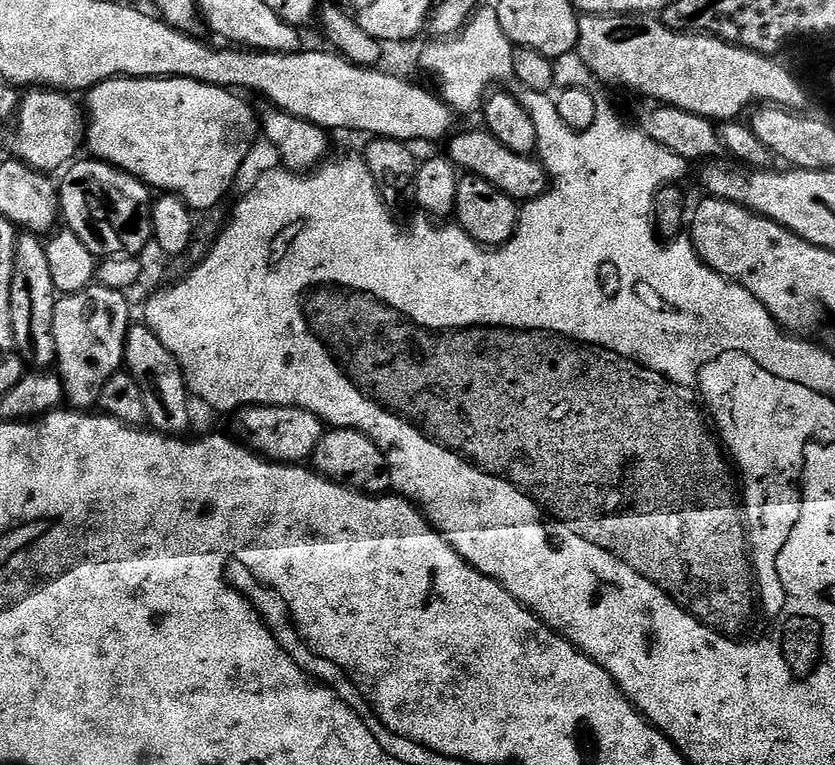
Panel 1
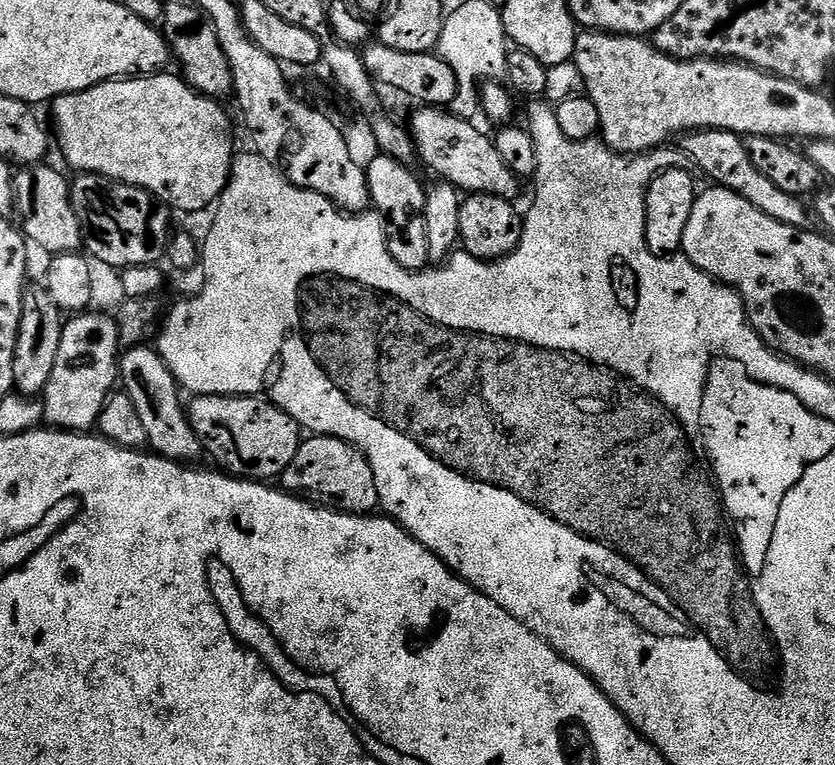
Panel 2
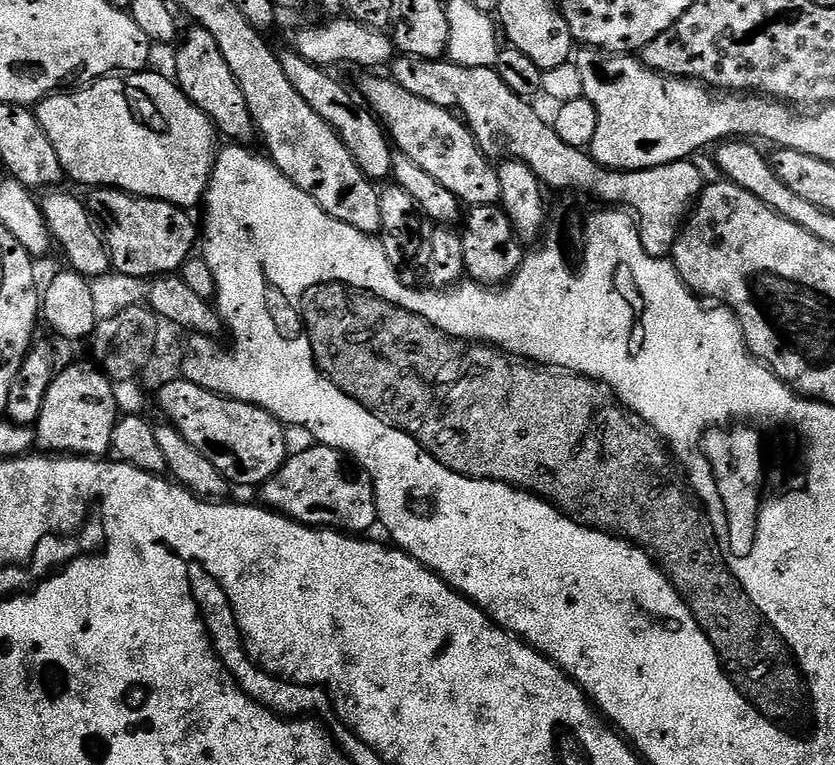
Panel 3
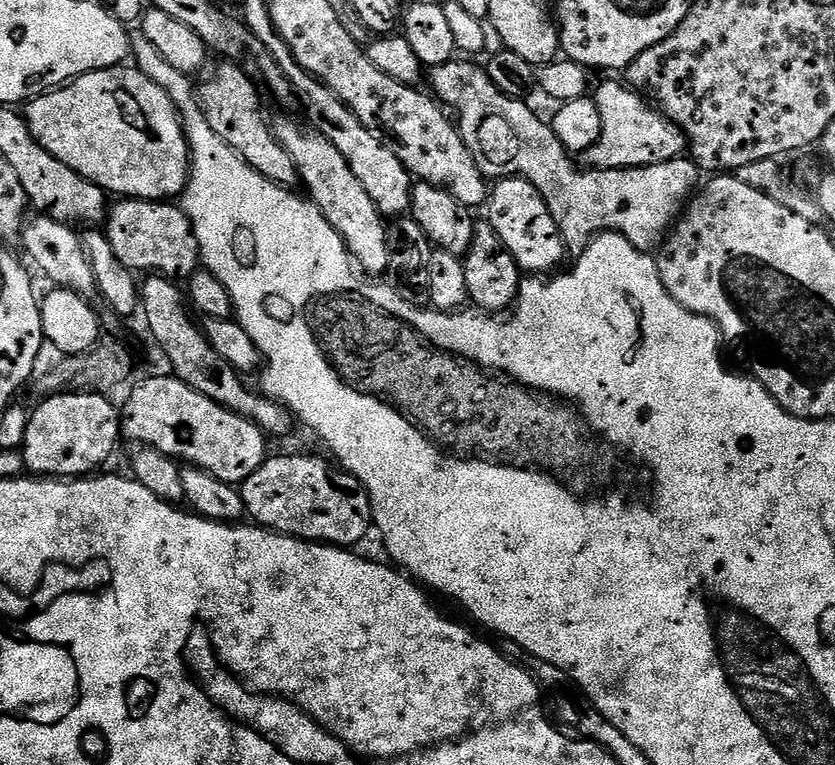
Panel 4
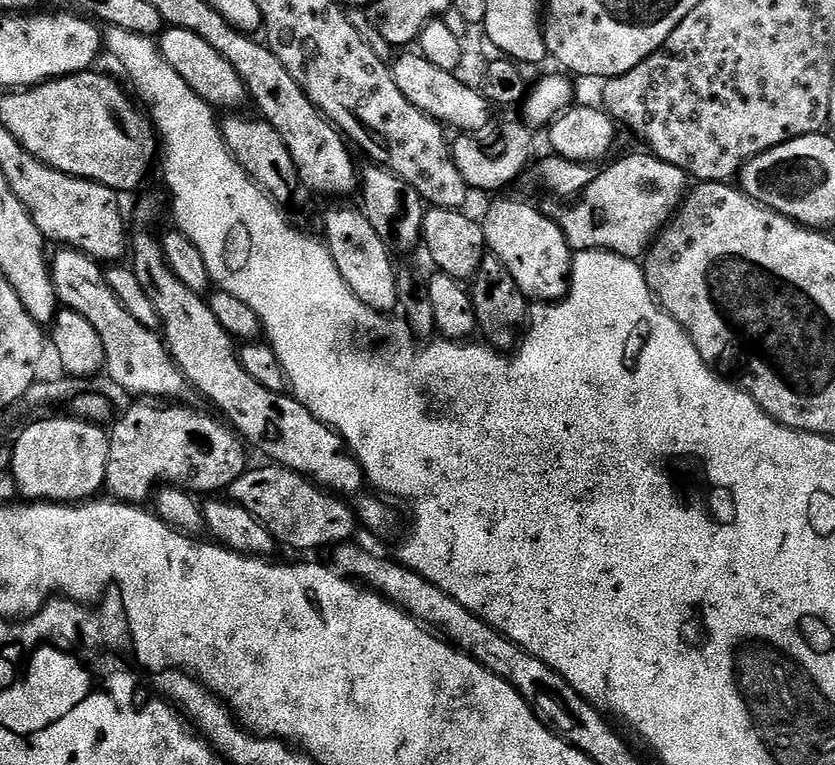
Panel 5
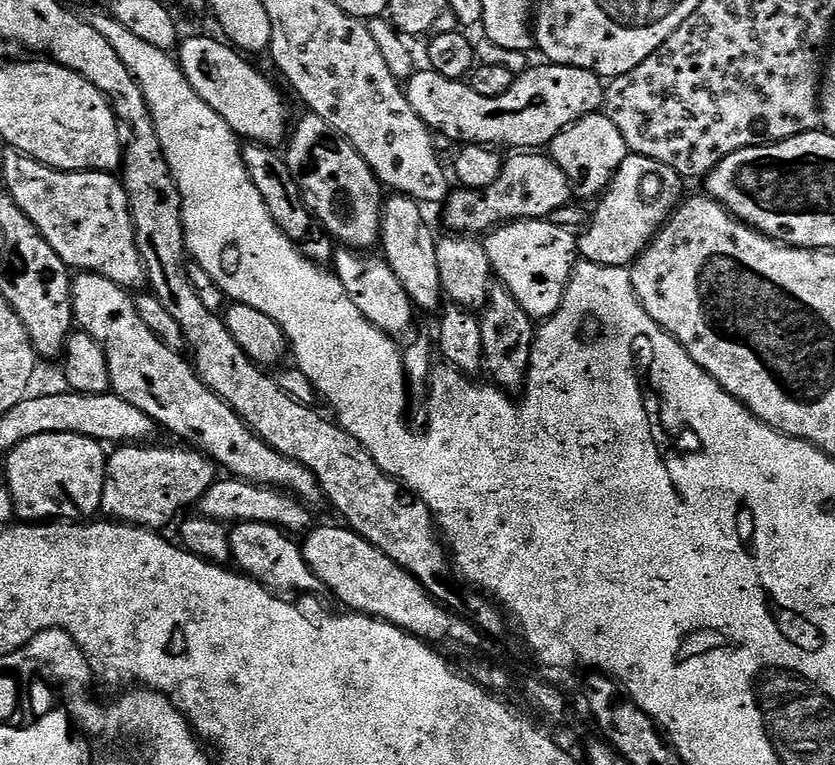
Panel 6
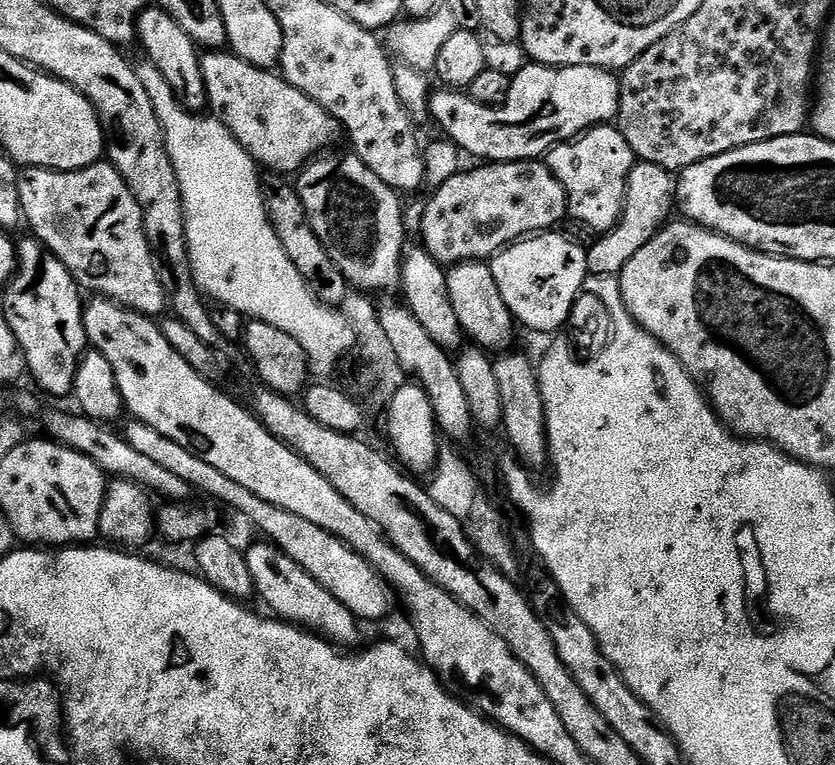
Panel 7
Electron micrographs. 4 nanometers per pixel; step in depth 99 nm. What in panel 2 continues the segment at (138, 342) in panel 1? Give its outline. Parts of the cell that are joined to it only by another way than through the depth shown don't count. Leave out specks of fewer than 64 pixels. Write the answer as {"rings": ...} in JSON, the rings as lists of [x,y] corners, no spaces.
{"rings":[[[152,346],[129,347],[120,357],[119,375],[122,377],[123,391],[138,406],[148,439],[148,448],[155,455],[165,456],[177,462],[196,462],[205,455],[202,442],[188,421],[185,401],[180,401],[182,389],[176,383],[174,374]]]}

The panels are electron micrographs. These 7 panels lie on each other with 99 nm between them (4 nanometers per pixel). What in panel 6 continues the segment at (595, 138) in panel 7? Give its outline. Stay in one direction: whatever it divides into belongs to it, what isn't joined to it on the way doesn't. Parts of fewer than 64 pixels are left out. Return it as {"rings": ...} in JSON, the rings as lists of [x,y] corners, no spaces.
{"rings":[[[603,114],[583,116],[581,120],[558,133],[550,145],[552,161],[564,171],[577,197],[599,197],[608,189],[618,166],[622,166],[629,154],[622,134],[618,134],[618,126],[614,126],[614,122],[610,122],[610,118]]]}

